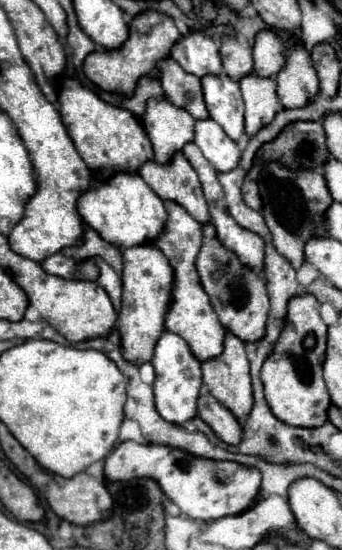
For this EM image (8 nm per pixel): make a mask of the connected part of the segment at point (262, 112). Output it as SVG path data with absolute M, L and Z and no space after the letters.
M256 74L244 76L240 80L242 98L246 104L246 136L254 138L262 126L268 126L274 120L274 114L282 110L282 104L276 96L276 80L260 78Z

